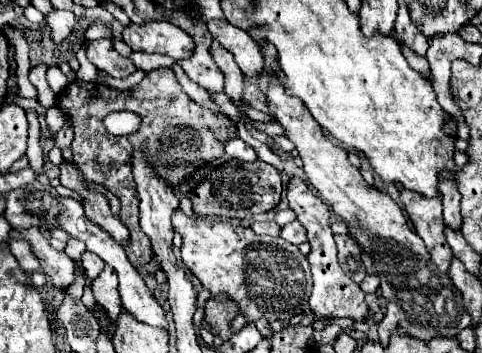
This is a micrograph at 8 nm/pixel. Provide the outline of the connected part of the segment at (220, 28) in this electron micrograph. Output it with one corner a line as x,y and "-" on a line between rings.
216,19
208,21
206,27
212,39
218,41
224,49
228,49
234,55
244,75
256,75
262,71
264,57
260,53
260,47
244,29
238,29
228,21
216,21

